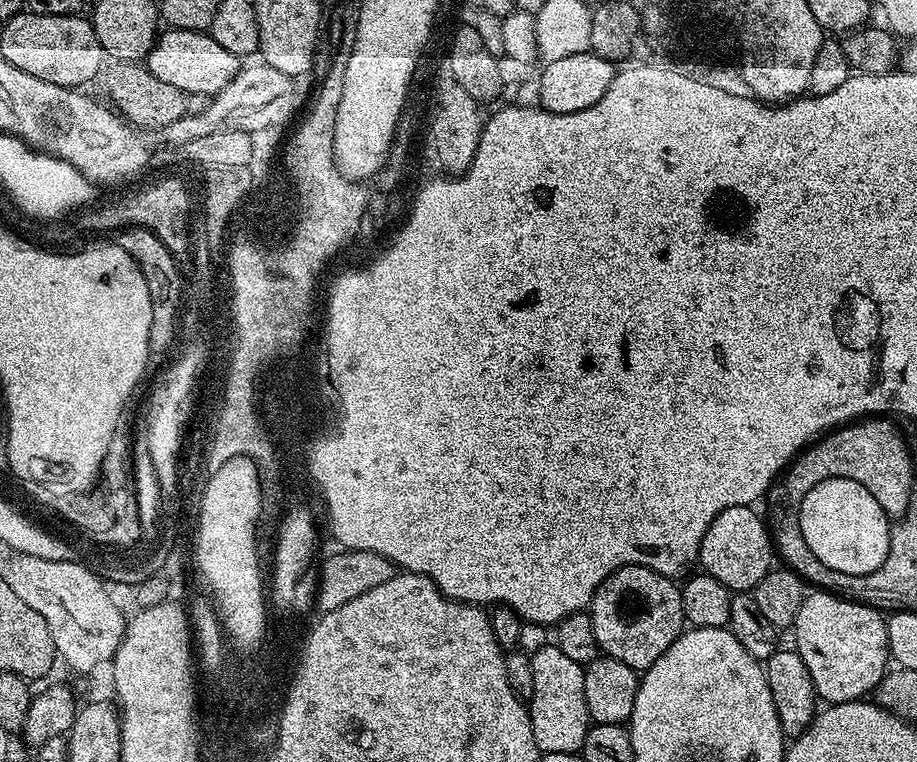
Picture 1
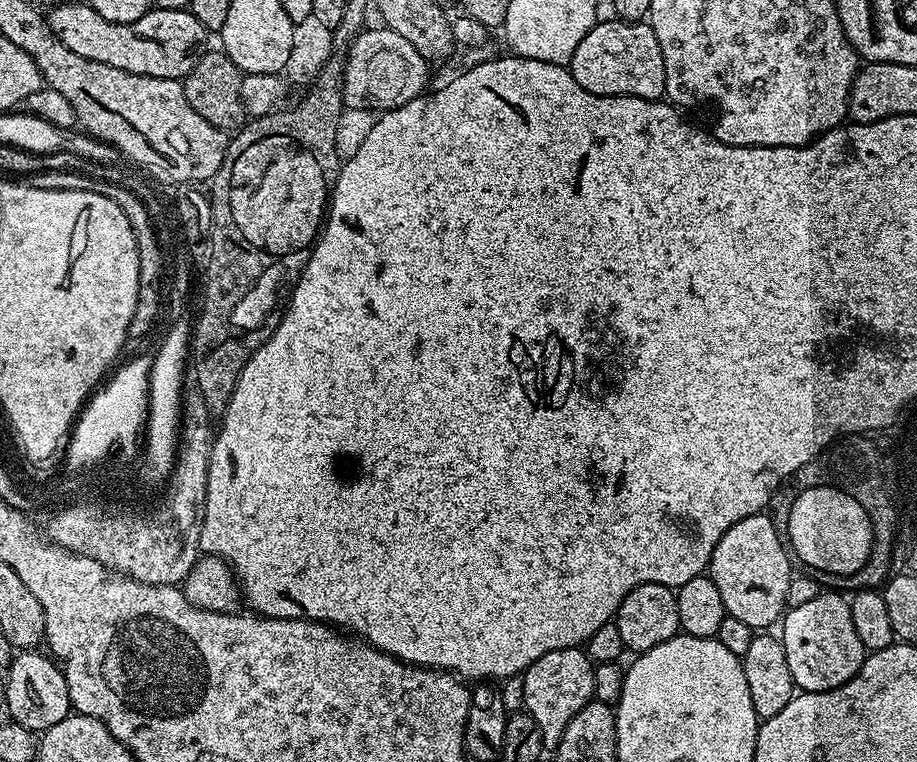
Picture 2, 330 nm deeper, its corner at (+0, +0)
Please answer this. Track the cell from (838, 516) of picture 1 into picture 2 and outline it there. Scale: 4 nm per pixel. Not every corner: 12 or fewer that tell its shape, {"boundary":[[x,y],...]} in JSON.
{"boundary":[[837,488],[796,492],[789,542],[850,576],[871,554],[866,510]]}

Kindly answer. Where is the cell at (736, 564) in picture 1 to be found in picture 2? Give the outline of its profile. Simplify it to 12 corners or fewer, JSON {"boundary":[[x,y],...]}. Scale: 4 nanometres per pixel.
{"boundary":[[768,514],[734,522],[706,575],[754,630],[783,617],[794,573]]}

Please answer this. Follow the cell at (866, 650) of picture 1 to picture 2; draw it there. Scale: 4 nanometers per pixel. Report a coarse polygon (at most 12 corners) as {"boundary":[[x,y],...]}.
{"boundary":[[821,591],[782,617],[800,692],[840,688],[866,650],[850,603]]}

